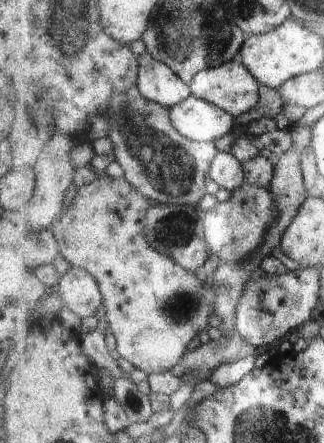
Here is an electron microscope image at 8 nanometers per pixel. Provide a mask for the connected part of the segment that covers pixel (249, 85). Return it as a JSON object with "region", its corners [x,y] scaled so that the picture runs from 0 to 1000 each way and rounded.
{"region":[[[744,122],[716,140],[627,158],[586,199],[599,217],[701,248],[701,255],[725,264],[762,257],[806,237],[809,192],[762,156]]]}

